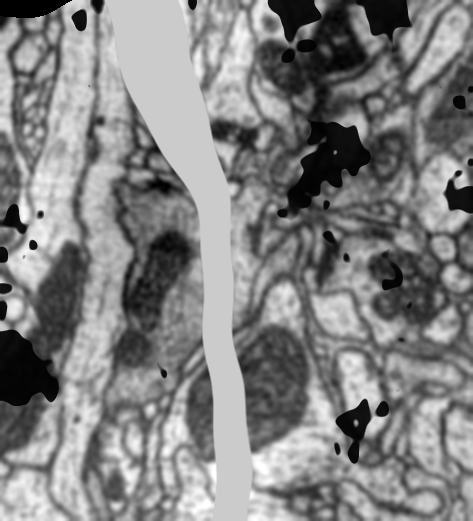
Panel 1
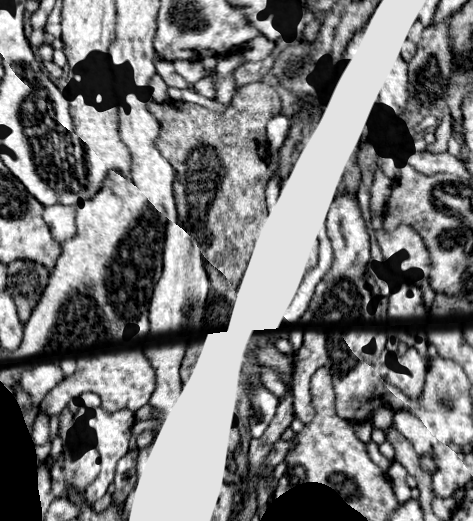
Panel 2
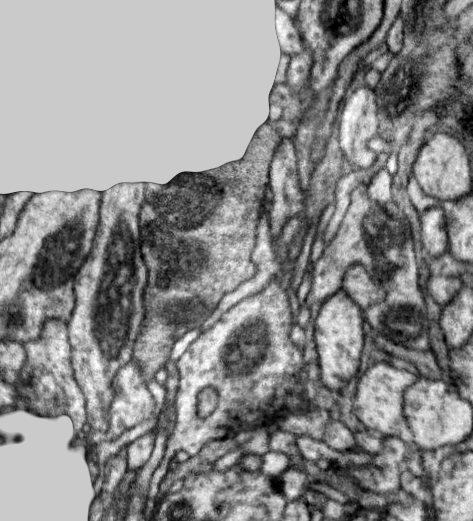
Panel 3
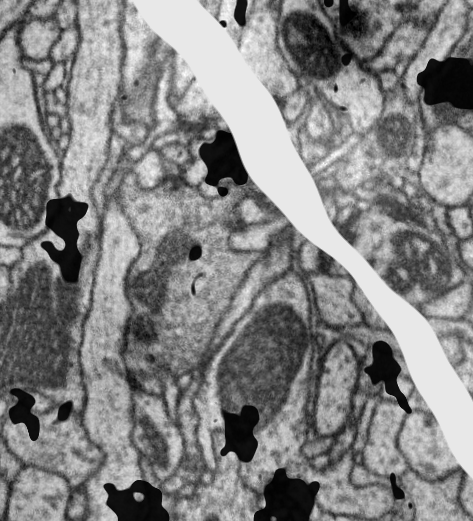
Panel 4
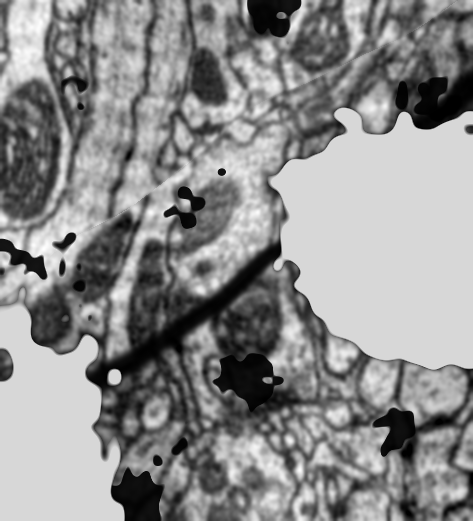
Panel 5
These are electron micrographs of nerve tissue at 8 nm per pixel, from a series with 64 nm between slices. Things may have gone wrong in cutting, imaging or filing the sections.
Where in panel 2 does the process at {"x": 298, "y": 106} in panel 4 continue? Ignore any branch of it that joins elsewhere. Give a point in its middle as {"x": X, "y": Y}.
{"x": 260, "y": 47}

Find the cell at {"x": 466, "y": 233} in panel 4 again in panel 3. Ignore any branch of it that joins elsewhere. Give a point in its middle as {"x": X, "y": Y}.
{"x": 421, "y": 202}

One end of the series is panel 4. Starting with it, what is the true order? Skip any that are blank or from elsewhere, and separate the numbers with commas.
4, 1, 2, 5, 3

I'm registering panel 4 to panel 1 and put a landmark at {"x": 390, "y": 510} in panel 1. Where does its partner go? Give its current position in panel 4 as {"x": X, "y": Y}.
{"x": 338, "y": 507}

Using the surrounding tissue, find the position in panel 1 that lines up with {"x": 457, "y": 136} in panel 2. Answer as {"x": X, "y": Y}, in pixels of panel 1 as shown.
{"x": 410, "y": 206}

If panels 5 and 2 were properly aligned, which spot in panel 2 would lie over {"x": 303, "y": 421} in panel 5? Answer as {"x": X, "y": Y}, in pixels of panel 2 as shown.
{"x": 401, "y": 421}

